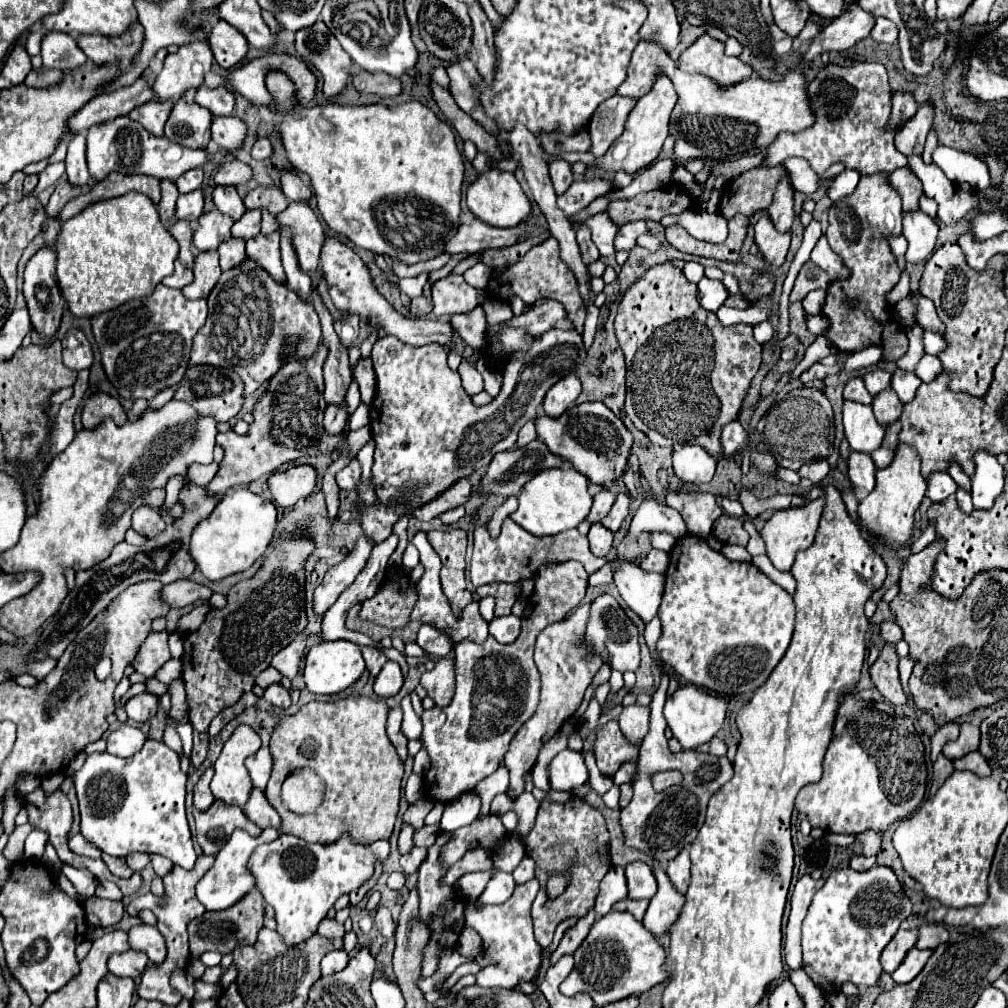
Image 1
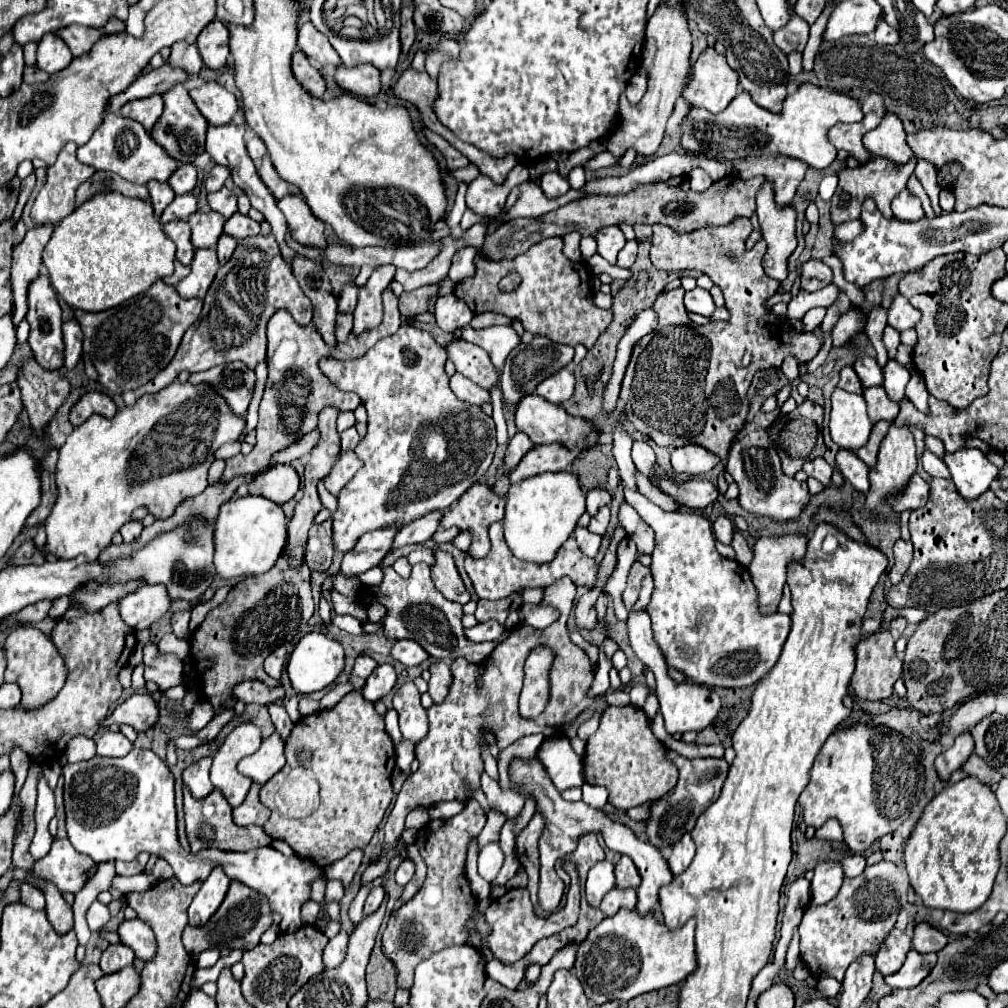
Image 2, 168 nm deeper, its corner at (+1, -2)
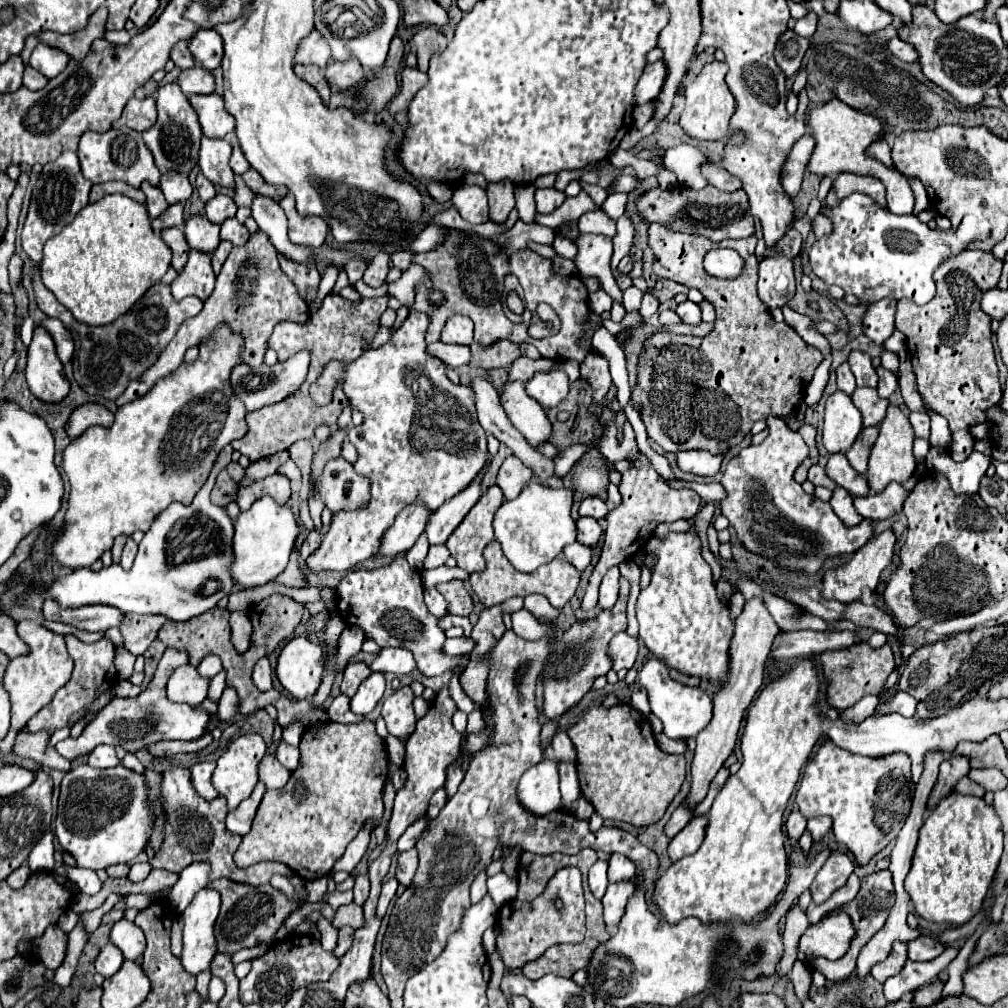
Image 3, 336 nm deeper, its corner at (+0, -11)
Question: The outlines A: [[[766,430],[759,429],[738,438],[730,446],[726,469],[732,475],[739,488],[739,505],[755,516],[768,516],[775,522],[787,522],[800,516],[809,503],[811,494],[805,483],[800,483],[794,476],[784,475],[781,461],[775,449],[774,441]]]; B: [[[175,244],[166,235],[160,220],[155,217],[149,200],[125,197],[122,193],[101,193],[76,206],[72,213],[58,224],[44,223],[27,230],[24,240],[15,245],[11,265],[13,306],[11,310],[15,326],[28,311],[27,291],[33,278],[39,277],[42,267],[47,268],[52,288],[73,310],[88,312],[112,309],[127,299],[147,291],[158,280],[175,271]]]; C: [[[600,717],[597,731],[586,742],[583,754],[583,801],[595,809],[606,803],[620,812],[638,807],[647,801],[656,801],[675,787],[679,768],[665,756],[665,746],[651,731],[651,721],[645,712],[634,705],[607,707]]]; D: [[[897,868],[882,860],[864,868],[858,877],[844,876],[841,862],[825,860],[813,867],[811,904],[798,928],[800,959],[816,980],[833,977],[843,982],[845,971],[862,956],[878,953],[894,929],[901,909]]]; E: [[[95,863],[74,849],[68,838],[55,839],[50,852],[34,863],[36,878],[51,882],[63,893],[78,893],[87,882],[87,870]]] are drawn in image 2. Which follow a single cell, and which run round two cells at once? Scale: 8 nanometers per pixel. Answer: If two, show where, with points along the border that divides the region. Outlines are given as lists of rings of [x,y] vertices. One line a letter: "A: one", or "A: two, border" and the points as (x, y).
A: one
B: two, border (57, 224), (43, 248), (43, 266)
C: two, border (585, 783), (589, 782), (603, 786), (607, 790), (609, 801)
D: two, border (845, 876), (837, 892), (829, 900), (818, 904), (811, 904)
E: one

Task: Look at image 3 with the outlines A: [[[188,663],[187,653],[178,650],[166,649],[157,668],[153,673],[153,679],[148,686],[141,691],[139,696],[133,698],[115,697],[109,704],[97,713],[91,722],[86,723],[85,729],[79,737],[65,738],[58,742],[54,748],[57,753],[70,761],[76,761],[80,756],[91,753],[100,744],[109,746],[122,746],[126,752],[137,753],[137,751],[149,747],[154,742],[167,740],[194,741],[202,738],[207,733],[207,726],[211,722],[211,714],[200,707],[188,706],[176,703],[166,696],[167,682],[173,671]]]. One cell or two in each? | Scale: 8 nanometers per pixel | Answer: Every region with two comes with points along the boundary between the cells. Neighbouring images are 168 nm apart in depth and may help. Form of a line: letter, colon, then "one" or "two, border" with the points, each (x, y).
A: one

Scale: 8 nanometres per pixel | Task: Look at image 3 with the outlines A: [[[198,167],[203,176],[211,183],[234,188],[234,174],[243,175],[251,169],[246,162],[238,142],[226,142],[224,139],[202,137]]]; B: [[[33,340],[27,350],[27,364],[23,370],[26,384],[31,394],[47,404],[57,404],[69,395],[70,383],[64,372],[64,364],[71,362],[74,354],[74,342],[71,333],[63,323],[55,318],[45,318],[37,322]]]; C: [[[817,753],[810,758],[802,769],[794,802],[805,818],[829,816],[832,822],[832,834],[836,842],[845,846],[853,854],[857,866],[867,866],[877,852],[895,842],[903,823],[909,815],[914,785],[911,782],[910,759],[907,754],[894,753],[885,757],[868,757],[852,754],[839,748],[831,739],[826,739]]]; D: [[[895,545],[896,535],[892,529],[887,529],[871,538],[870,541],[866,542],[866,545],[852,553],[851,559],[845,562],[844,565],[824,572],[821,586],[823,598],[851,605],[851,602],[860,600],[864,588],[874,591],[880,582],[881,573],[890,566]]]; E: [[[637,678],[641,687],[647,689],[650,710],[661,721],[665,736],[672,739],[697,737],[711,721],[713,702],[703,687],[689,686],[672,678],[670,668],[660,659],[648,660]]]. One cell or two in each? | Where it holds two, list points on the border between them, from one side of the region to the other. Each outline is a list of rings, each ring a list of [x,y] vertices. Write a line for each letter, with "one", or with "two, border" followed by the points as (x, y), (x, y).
A: two, border (231, 144), (229, 165), (234, 173)
B: two, border (38, 328), (43, 328), (50, 336), (54, 344), (55, 353), (63, 364)
C: one
D: one
E: one

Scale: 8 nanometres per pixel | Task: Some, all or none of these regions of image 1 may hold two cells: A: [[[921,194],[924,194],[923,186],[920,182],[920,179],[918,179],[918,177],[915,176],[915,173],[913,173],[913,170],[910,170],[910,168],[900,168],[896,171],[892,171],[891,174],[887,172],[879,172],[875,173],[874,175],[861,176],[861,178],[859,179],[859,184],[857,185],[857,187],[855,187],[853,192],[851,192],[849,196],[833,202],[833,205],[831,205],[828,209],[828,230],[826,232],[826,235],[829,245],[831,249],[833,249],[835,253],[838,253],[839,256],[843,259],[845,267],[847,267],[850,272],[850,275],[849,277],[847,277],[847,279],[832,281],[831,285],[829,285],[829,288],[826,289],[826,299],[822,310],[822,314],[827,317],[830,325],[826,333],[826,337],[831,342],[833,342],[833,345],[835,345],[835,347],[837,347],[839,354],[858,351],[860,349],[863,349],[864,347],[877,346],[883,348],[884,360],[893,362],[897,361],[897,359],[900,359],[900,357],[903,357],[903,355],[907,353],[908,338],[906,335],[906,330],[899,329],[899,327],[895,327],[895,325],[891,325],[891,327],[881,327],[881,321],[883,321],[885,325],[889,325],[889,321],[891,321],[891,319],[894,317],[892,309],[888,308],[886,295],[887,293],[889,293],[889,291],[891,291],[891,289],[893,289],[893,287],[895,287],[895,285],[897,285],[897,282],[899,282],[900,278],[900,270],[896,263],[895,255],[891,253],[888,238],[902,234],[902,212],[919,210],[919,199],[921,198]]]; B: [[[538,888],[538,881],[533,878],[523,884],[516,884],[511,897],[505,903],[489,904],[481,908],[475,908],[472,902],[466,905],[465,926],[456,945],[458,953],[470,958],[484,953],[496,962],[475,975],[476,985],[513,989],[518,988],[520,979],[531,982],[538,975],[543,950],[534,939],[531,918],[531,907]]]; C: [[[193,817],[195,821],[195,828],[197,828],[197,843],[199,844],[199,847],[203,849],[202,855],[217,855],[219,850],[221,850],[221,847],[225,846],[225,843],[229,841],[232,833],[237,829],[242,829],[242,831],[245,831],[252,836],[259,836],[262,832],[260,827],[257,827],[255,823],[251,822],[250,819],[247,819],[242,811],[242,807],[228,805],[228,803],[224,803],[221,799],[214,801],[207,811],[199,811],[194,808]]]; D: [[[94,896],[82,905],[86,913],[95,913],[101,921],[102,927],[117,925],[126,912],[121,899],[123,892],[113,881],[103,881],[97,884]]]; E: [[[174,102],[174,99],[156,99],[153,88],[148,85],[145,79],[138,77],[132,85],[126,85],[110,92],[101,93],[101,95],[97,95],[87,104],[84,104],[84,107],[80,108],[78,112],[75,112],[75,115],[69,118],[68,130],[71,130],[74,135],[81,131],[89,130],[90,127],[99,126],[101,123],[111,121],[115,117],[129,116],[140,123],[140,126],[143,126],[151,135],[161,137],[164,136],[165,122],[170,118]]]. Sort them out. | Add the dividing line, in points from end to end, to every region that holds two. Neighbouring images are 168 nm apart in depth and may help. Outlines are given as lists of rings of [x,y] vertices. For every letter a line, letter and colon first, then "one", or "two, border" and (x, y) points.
A: two, border (890, 174), (889, 182), (901, 199), (902, 211)
B: two, border (465, 925), (470, 926), (481, 938), (482, 952)
C: one
D: two, border (93, 896), (107, 898), (120, 900)
E: two, border (154, 98), (135, 106), (128, 113), (129, 115)

